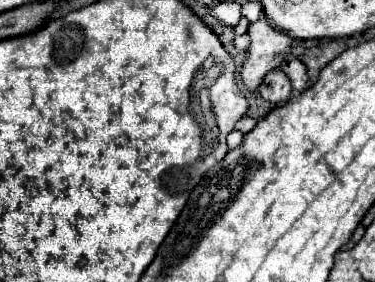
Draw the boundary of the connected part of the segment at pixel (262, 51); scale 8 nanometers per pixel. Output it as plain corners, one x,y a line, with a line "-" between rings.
265,17
249,25
249,35
251,47
241,69
241,79
249,89
257,89
267,71
279,67
289,59
293,37
273,29

